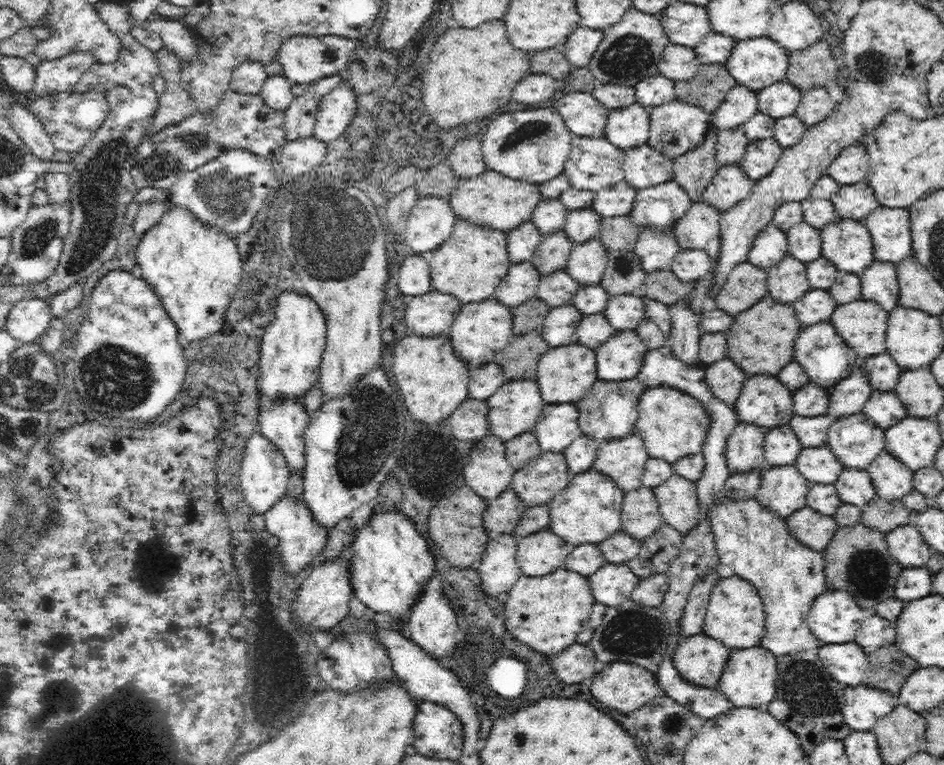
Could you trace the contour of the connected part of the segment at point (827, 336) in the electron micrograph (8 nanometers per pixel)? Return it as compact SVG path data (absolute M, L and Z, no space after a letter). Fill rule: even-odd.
M822 322L814 324L812 328L806 328L798 334L794 344L794 358L804 368L808 383L812 383L824 390L831 390L839 382L847 379L855 373L859 360L854 351L846 344L846 341L836 333L832 323Z

